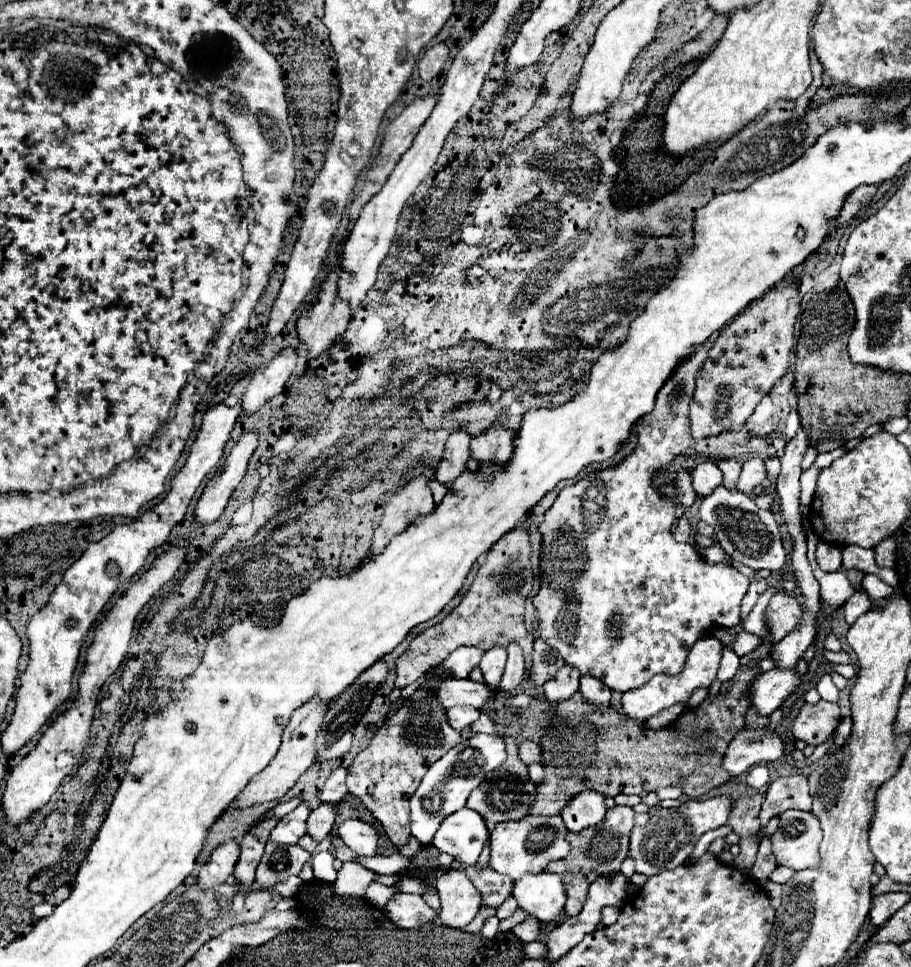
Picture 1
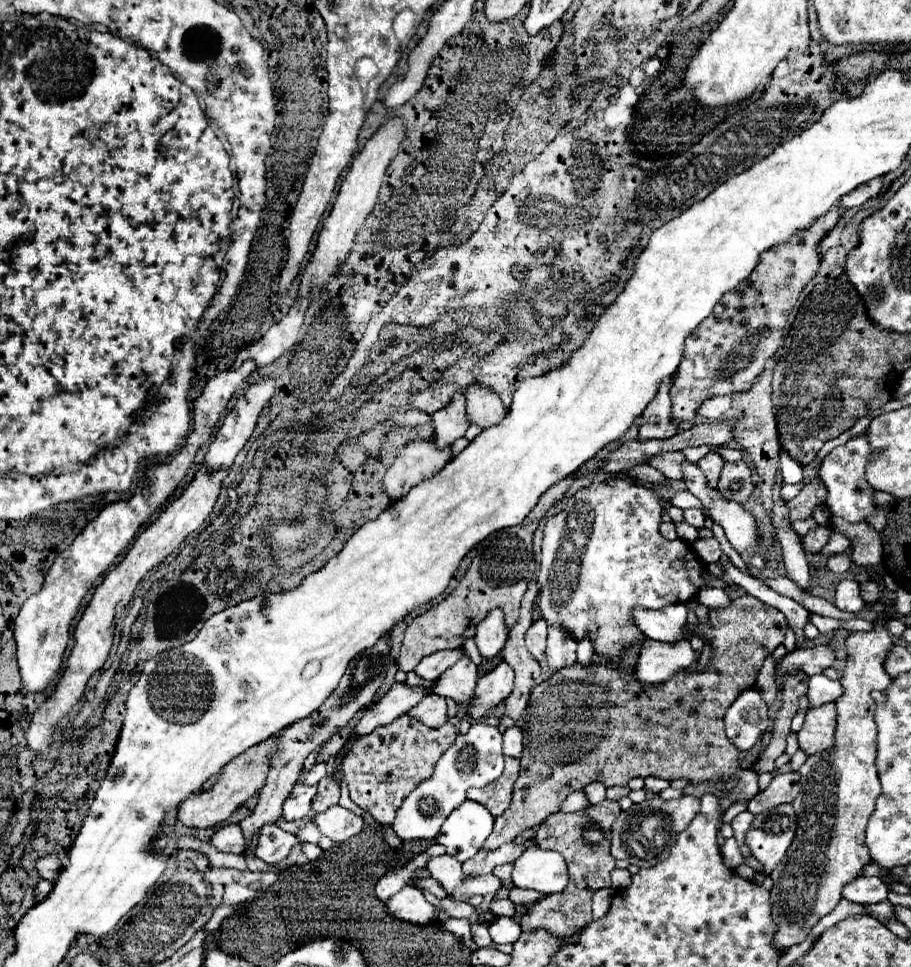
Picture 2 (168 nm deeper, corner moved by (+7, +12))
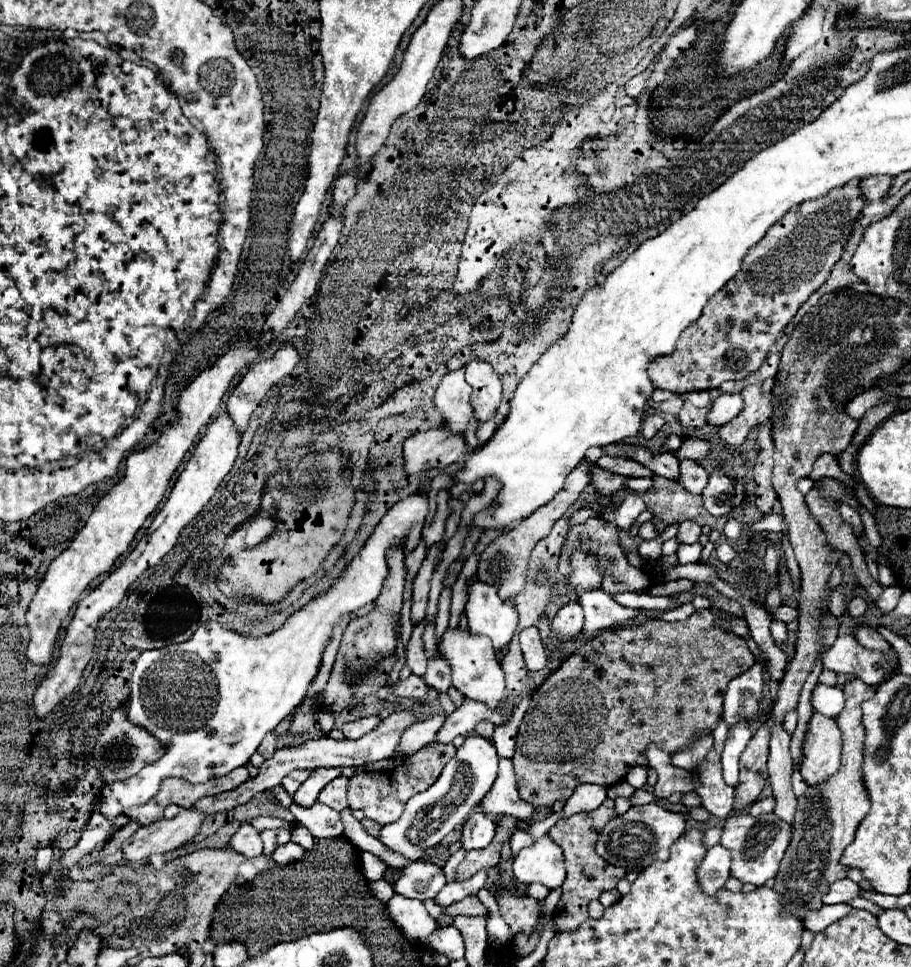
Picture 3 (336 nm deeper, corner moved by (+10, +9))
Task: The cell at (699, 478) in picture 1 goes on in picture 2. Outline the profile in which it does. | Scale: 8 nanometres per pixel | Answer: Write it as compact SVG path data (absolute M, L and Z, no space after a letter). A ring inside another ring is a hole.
M662 453L660 457L650 457L646 463L664 473L666 479L682 479L682 469L680 463L684 461L682 453Z

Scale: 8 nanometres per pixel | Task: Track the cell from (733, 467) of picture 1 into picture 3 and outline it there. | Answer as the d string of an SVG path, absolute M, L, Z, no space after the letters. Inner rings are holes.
M681 460L681 476L679 476L679 482L685 490L689 490L691 494L701 494L705 484L707 484L707 470L697 464L695 460Z

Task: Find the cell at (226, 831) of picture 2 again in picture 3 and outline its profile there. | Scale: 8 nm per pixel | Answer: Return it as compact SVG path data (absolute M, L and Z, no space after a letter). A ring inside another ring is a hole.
M241 824L241 828L231 836L229 848L243 854L245 858L253 858L253 856L259 856L263 852L259 832L251 824Z

